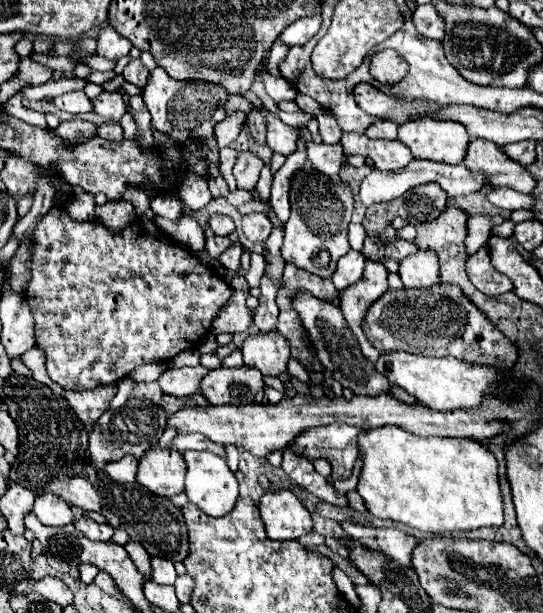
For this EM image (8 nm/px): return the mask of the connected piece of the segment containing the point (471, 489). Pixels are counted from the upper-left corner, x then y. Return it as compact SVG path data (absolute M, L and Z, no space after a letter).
M386 426L358 434L358 454L358 458L362 460L362 470L358 476L356 492L362 496L364 506L376 518L390 518L394 522L402 522L430 534L474 530L482 526L498 528L504 522L496 458L484 444L476 440L440 436L424 438L414 436L398 426Z

